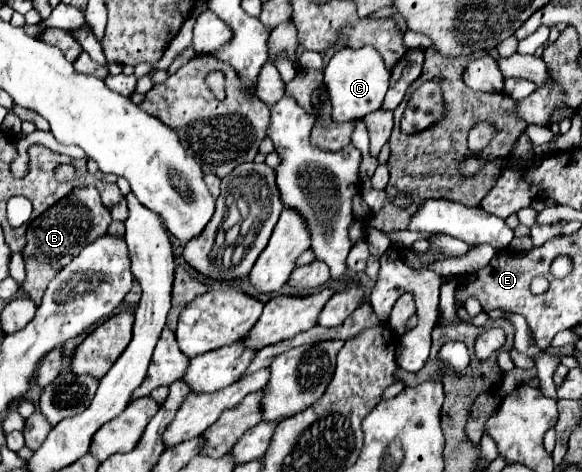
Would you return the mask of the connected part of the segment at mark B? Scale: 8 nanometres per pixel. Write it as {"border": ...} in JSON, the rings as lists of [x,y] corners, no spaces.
{"border":[[[92,185],[76,187],[74,191],[70,191],[70,195],[54,203],[54,207],[46,209],[40,217],[30,221],[26,231],[28,243],[22,251],[22,257],[26,263],[26,281],[22,285],[24,293],[30,295],[30,299],[38,305],[48,287],[48,281],[66,263],[70,263],[72,257],[84,249],[84,245],[92,243],[98,235],[106,235],[110,223],[112,223],[110,211],[102,205],[98,189]]]}

